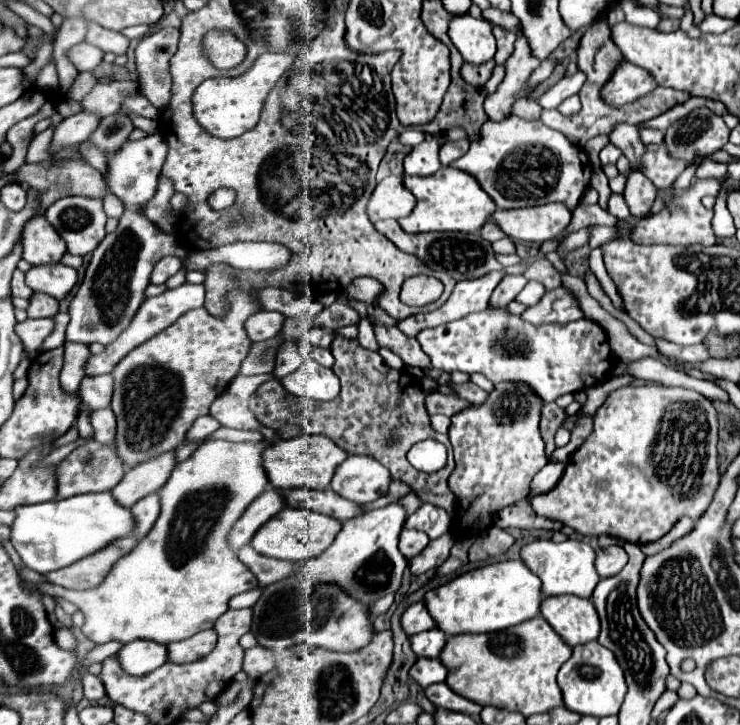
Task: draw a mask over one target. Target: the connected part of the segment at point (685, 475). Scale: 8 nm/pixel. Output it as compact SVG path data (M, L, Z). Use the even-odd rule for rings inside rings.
M627 385L627 387L621 387L621 389L613 391L607 397L607 401L597 409L597 413L595 413L595 427L593 427L591 435L585 439L585 443L571 455L561 481L551 491L535 495L531 499L531 505L533 505L537 515L561 521L563 525L573 527L581 535L599 537L599 535L607 533L611 537L625 539L629 543L649 543L649 541L655 541L655 539L663 537L681 515L689 515L691 519L697 519L705 511L705 505L709 505L709 501L713 497L713 489L717 489L717 481L721 477L721 473L717 469L717 449L715 449L717 447L717 431L719 431L719 427L717 427L717 411L713 409L713 401L703 397L701 393L697 393L693 389L667 387L667 385L649 385L649 387Z

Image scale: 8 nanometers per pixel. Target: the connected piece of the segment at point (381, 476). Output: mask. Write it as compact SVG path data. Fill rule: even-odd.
M349 455L333 473L331 489L355 503L375 501L389 487L389 469L371 455Z

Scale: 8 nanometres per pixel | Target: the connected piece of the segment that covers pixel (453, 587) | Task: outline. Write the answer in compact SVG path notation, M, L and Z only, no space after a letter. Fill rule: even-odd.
M499 561L467 571L451 583L427 591L423 601L427 611L433 615L437 629L447 635L459 635L489 633L519 625L539 615L543 595L541 581L521 561Z

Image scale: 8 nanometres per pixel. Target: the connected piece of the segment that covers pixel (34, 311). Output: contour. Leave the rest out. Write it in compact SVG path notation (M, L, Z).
M35 293L33 299L29 301L29 307L27 307L27 315L31 319L55 317L57 313L59 313L59 301L49 295L43 295L43 293Z

